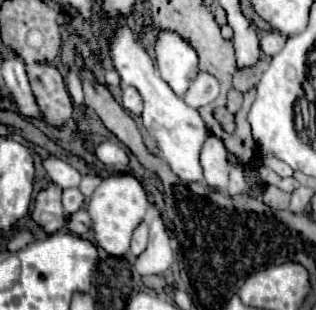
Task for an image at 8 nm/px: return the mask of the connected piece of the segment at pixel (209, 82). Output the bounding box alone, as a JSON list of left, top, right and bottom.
[183,71,219,109]

